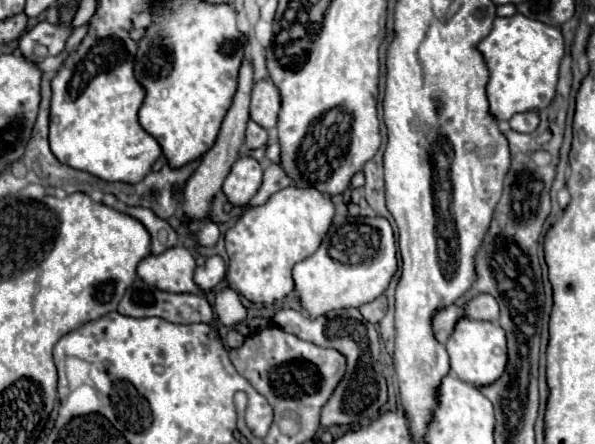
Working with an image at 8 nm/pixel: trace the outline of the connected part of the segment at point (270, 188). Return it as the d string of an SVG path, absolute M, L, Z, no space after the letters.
M270 163L266 169L264 169L264 179L262 179L262 185L258 189L258 193L250 199L250 205L262 205L268 201L270 195L278 193L278 189L284 189L292 185L290 177L286 177L286 171L276 165L276 163Z

